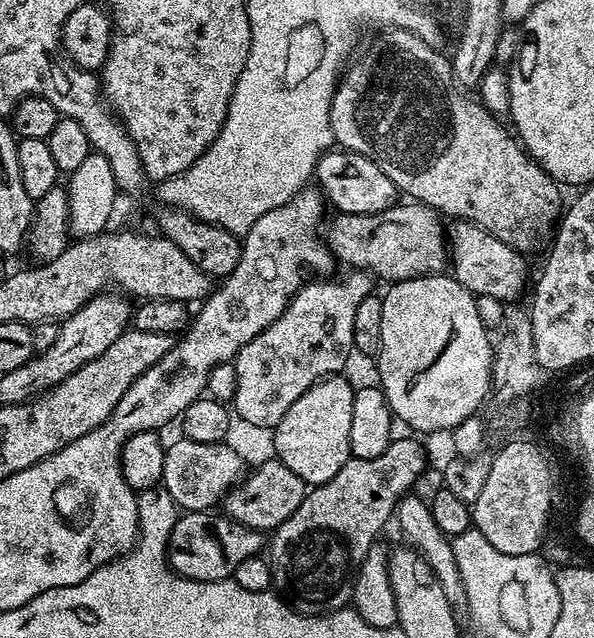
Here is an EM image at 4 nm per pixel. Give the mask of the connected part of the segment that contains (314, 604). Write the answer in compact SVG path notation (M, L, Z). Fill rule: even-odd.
M396 438L393 439L389 448L382 450L382 454L378 454L378 458L350 458L346 462L346 466L342 466L342 470L338 470L338 474L334 474L334 478L330 478L330 482L315 485L305 495L302 506L298 506L298 510L294 510L294 514L290 514L290 518L286 518L286 522L279 524L271 533L270 548L272 544L272 556L270 555L270 563L272 565L272 582L275 591L283 594L288 603L304 616L325 616L327 612L336 612L339 608L349 607L352 603L352 591L354 590L354 582L356 581L356 571L362 566L366 554L377 543L376 535L379 534L380 528L384 528L387 524L390 524L401 498L411 493L412 483L416 481L418 474L424 472L425 467L426 461L424 461L423 446L416 440L400 440L400 438Z

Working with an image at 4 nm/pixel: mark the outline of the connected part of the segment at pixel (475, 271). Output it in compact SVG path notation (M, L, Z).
M453 219L447 225L446 235L451 275L467 292L475 297L498 298L505 302L516 300L523 294L528 284L528 264L516 249L479 228L473 220Z

